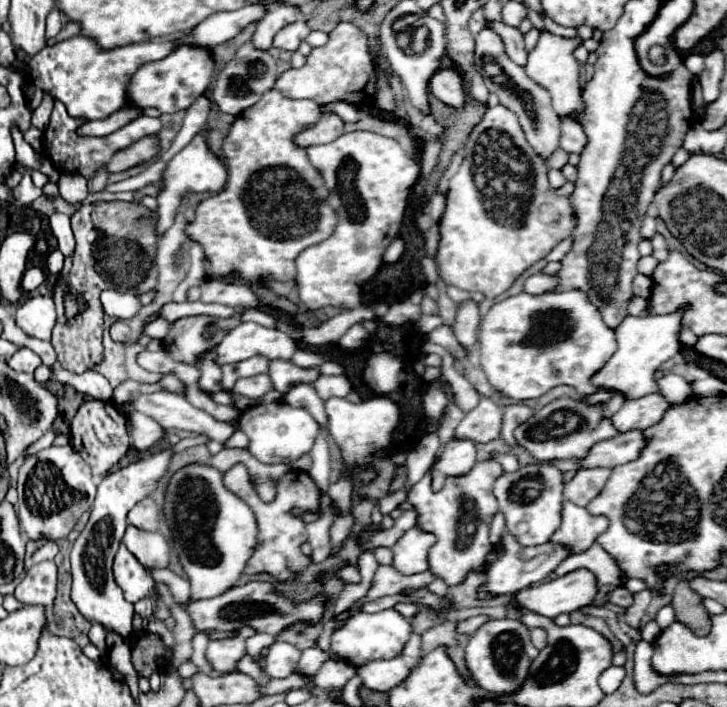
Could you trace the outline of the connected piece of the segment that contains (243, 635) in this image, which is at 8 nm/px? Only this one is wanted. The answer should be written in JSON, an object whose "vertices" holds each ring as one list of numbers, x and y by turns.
{"vertices":[[241,627,239,635,227,639,211,639,207,645,207,661,217,673,229,673,237,669,237,663,245,655,245,639,255,635,253,627]]}

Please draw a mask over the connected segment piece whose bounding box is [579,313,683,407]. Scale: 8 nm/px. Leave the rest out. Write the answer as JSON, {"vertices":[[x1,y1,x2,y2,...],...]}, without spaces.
{"vertices":[[681,313,669,315,643,315,643,317,625,317,621,325,615,329,617,337,617,351,611,359,591,377,591,385,595,387,593,393,581,395,579,399,589,407,603,407,607,405,615,393,621,393,627,401,651,395,657,391,655,385,655,371,661,367,663,361,671,359,679,351,679,329,681,329]]}

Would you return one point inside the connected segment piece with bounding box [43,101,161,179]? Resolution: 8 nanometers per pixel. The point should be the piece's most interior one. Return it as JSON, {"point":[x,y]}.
{"point":[70,153]}

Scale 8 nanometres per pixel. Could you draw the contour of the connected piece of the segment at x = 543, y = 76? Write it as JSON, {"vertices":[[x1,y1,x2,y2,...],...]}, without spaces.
{"vertices":[[547,31,541,33,539,43,529,53,529,61,525,65,527,77,533,79,537,85,541,85,551,95,553,111,563,121,567,117,579,121,579,115,585,111,585,101,581,97,581,83,579,83,579,63,573,57,573,49,581,43,581,39,563,39,557,35,551,35]]}

